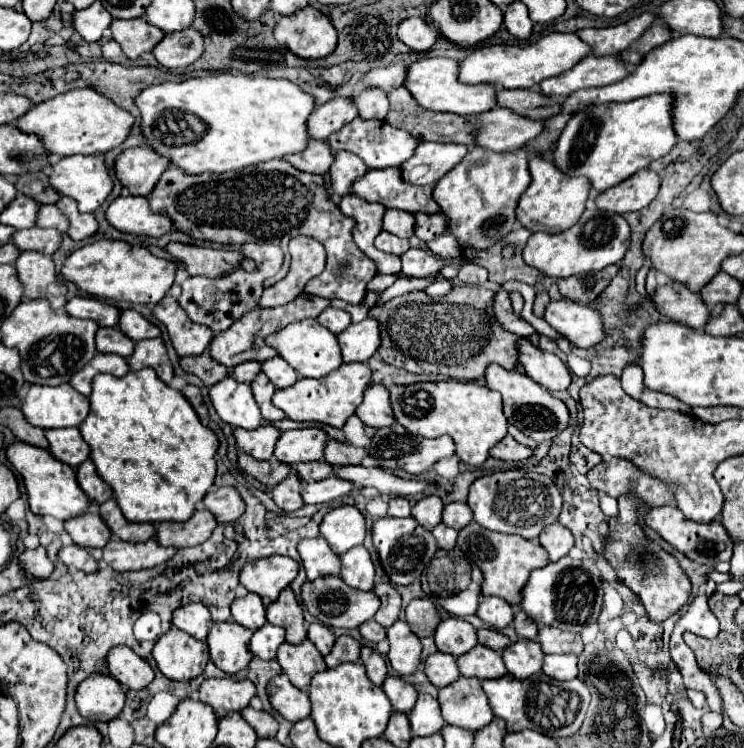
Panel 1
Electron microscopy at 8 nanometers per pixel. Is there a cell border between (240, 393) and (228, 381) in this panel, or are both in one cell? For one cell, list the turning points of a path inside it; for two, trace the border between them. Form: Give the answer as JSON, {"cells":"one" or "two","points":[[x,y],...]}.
{"cells":"one","points":[[238,397],[223,404]]}

